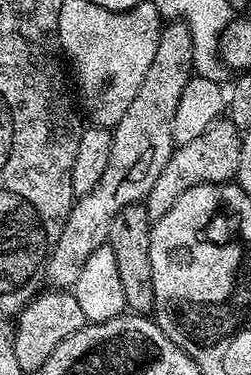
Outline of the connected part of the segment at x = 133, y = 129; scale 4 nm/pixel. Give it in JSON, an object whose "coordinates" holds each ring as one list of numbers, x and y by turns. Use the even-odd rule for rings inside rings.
{"coordinates":[[155,52,150,62,150,70,146,70,146,78,142,78,142,86,138,86,134,102,130,102,126,114,122,114,122,122,118,122,115,128,111,129,110,162,106,162,106,170,102,173,102,178,98,178,98,186,94,186,94,190,90,190,73,203,66,218,66,226,62,226,62,235,50,254,46,269,47,283,52,283,49,285,53,289,75,289,78,274,82,274,82,266,86,266,86,258,90,258,94,250,108,243,110,224,114,221,115,215,124,207,141,203,144,197,150,194,150,186,154,186,158,174,162,174,162,166,166,166,166,162,172,157,174,110,178,110,178,98,182,98,182,90,193,75,194,65,188,52]]}

